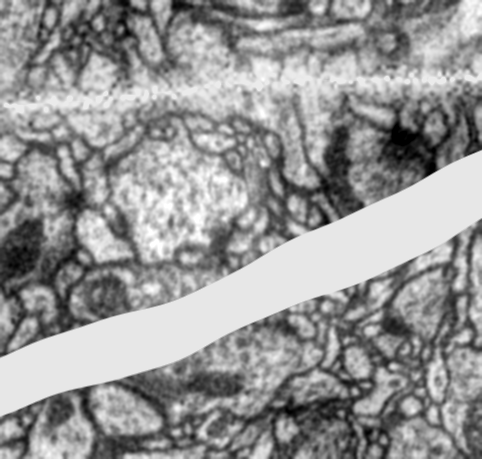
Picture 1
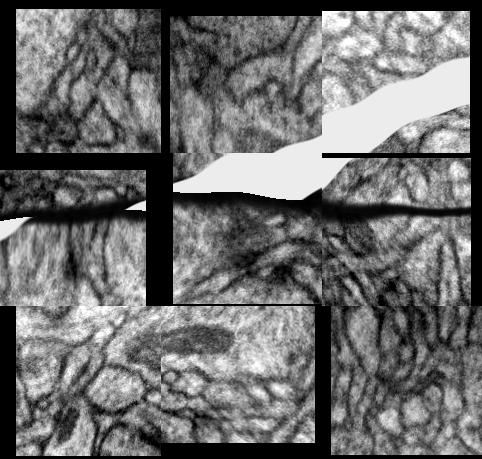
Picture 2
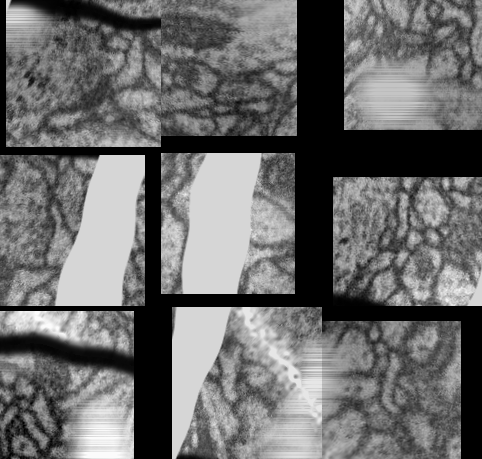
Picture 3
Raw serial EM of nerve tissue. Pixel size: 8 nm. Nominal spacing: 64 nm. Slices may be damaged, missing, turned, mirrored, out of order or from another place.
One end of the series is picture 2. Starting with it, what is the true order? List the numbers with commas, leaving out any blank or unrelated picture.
2, 3, 1

